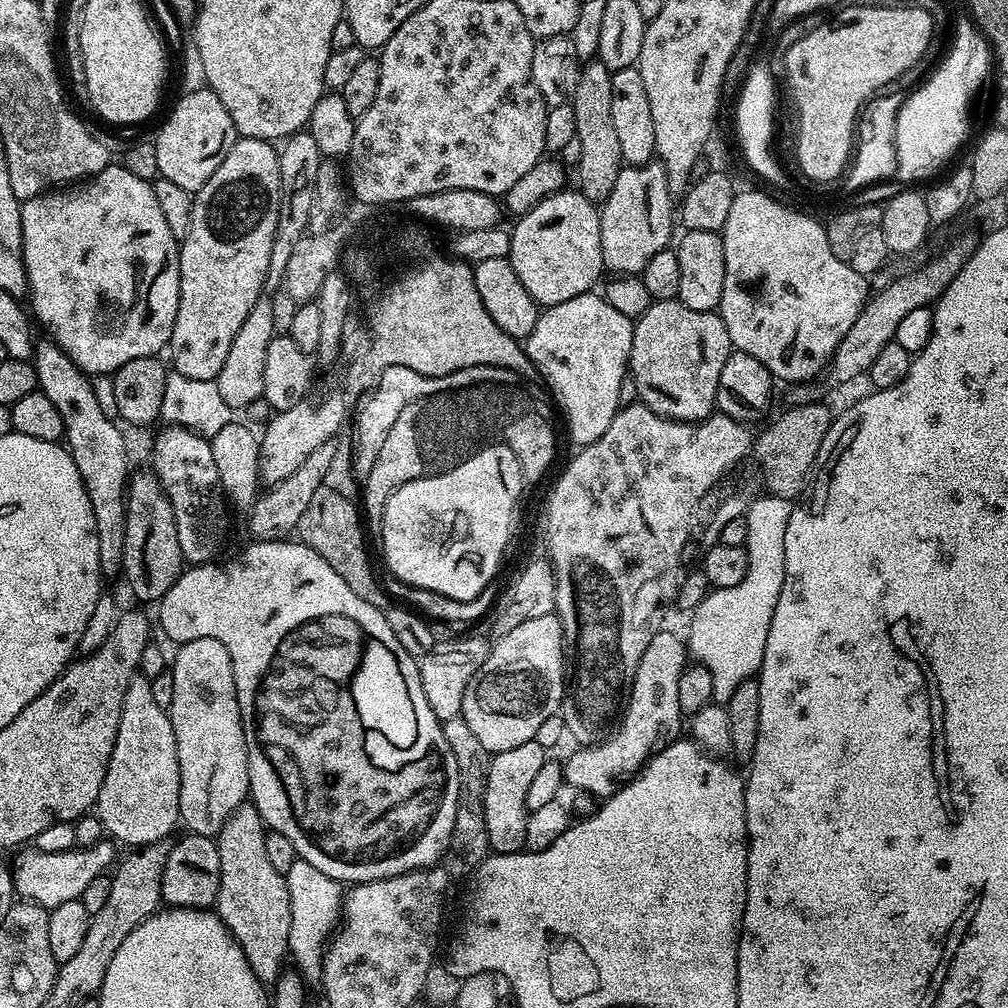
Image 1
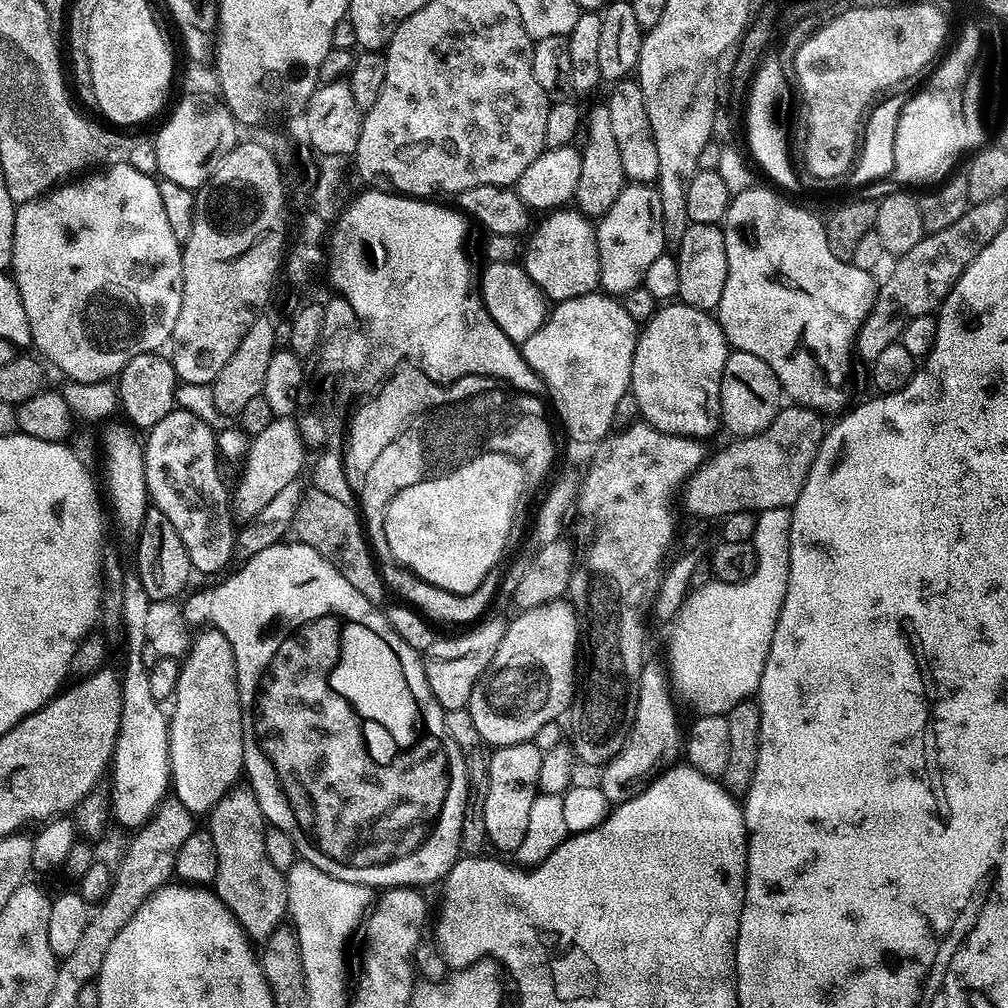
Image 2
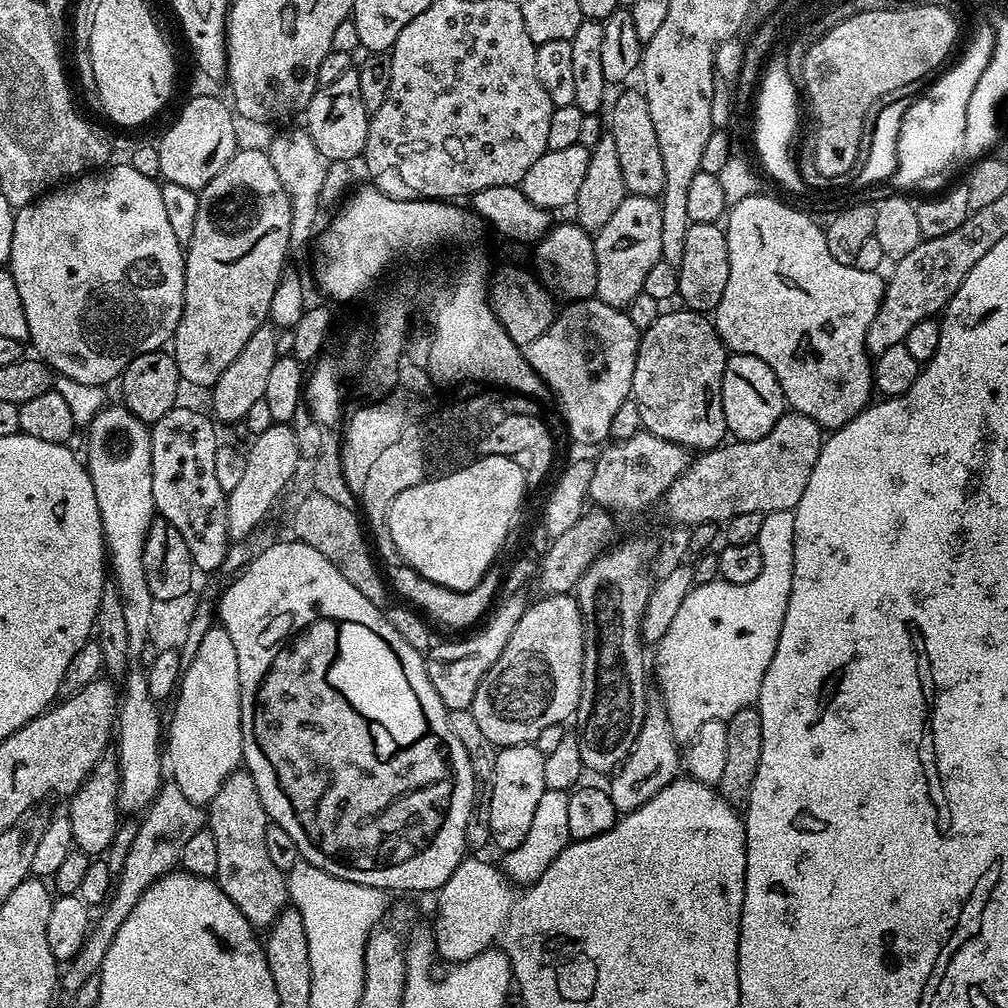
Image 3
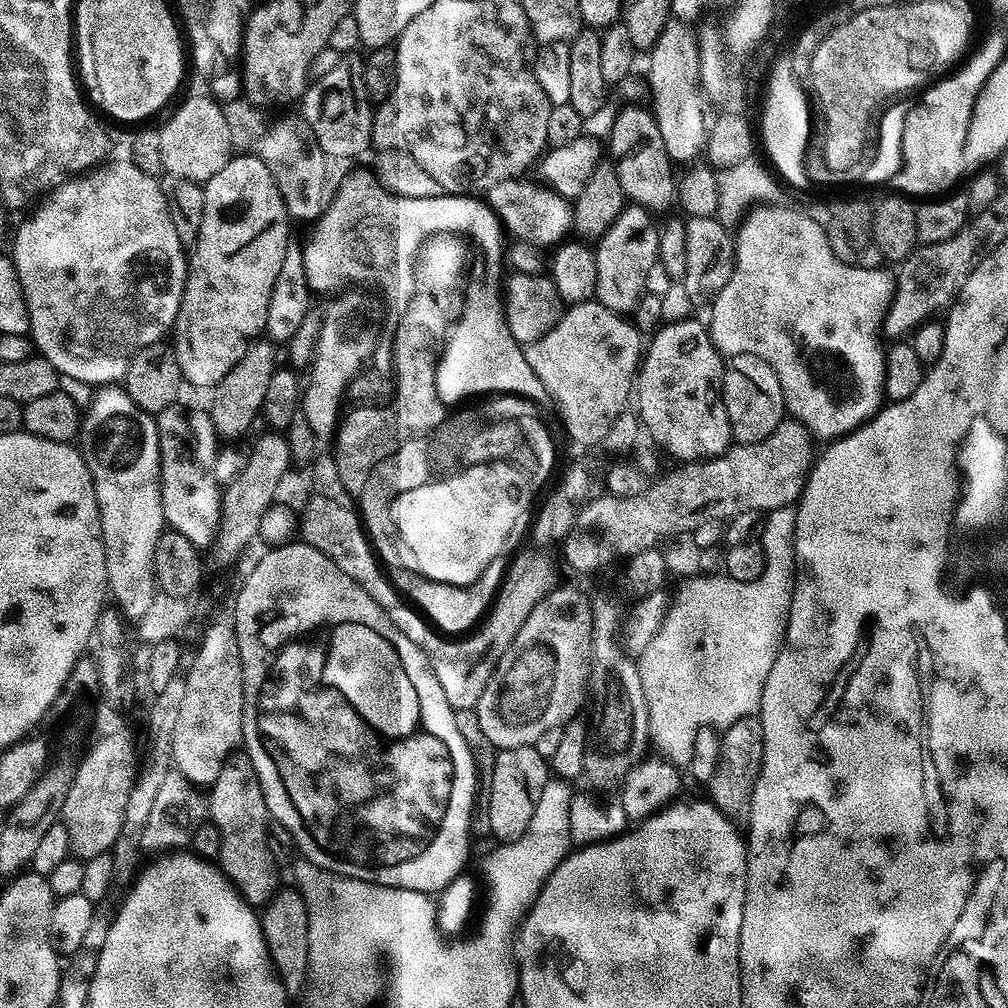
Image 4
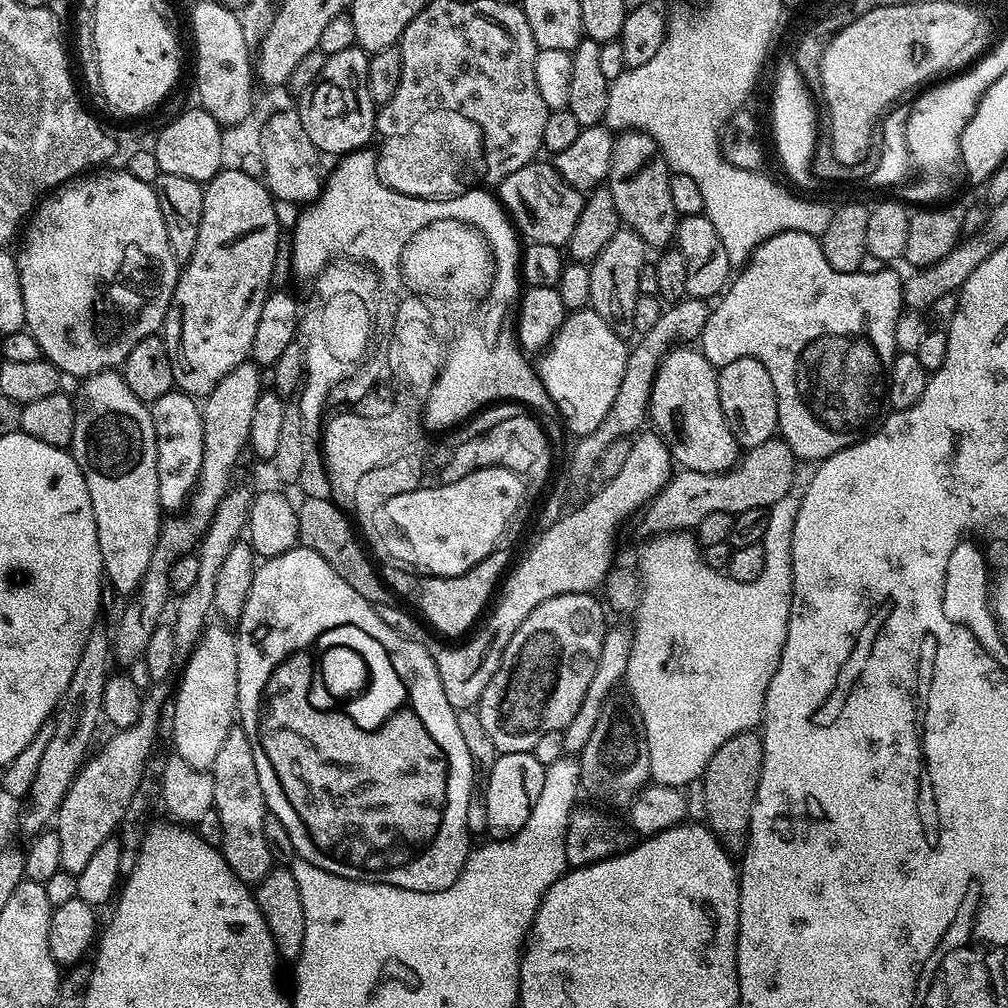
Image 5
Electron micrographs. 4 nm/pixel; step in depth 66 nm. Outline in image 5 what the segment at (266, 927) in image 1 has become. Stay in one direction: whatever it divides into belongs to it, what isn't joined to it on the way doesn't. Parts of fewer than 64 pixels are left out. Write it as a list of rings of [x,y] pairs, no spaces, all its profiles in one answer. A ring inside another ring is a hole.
[[[233,726],[228,731],[226,742],[222,742],[222,747],[218,749],[210,771],[214,778],[214,807],[218,818],[222,818],[222,842],[218,847],[236,877],[244,884],[255,886],[262,878],[266,878],[268,871],[274,867],[274,861],[270,854],[270,846],[266,846],[264,837],[266,805],[262,794],[262,782],[258,782],[258,766],[254,766],[254,746],[250,746],[243,727]]]

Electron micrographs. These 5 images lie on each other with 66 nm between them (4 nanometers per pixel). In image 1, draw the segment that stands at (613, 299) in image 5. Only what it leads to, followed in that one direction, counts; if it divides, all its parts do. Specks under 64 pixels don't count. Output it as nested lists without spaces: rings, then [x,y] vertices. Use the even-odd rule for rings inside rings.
[[[659,162],[621,167],[614,190],[600,208],[602,258],[609,273],[635,276],[643,273],[646,262],[669,247],[674,224],[674,197],[668,189],[668,171]]]

